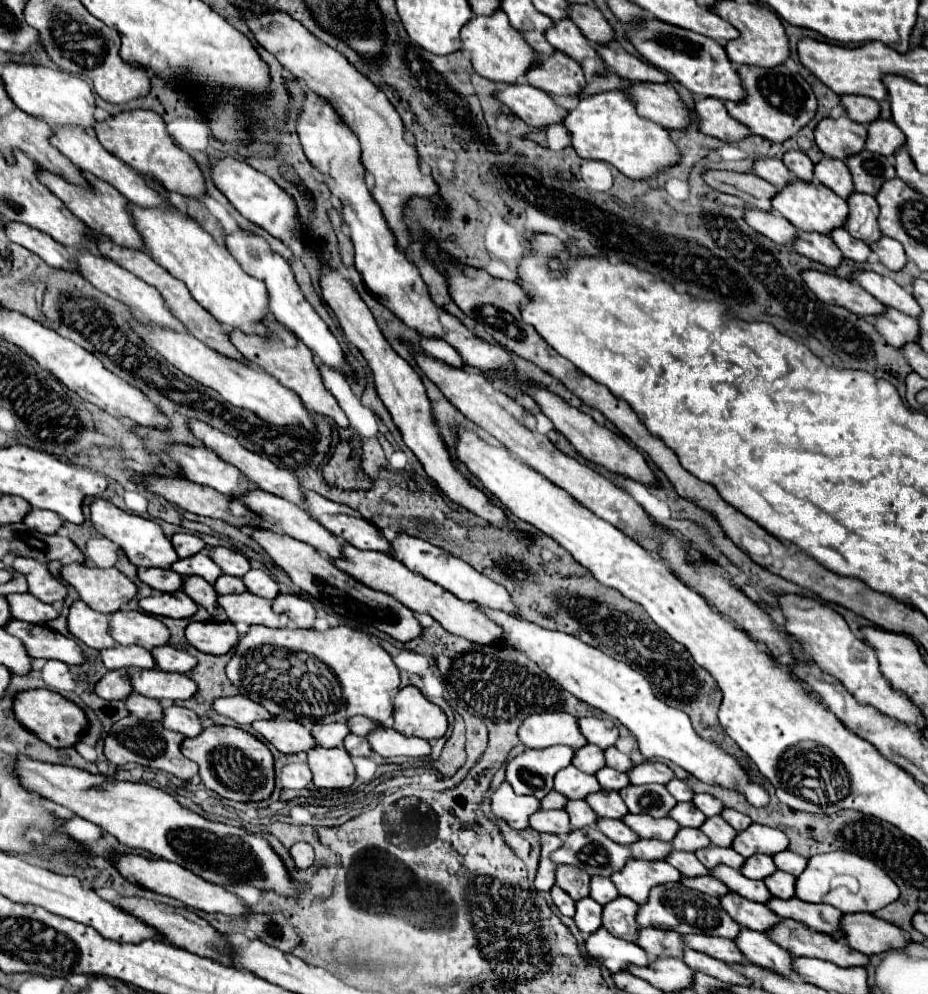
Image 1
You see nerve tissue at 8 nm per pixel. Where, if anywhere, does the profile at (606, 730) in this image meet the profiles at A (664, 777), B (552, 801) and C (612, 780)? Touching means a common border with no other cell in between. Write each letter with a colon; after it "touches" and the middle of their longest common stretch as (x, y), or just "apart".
A: apart
B: apart
C: apart

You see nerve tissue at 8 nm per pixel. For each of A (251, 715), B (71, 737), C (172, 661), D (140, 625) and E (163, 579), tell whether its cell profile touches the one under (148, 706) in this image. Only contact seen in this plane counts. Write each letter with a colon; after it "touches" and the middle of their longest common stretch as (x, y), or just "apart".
A: apart
B: apart
C: apart
D: apart
E: apart

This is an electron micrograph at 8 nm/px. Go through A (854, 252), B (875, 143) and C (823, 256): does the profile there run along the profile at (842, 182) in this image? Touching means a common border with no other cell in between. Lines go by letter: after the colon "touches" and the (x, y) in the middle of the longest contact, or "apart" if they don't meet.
A: apart
B: apart
C: apart

